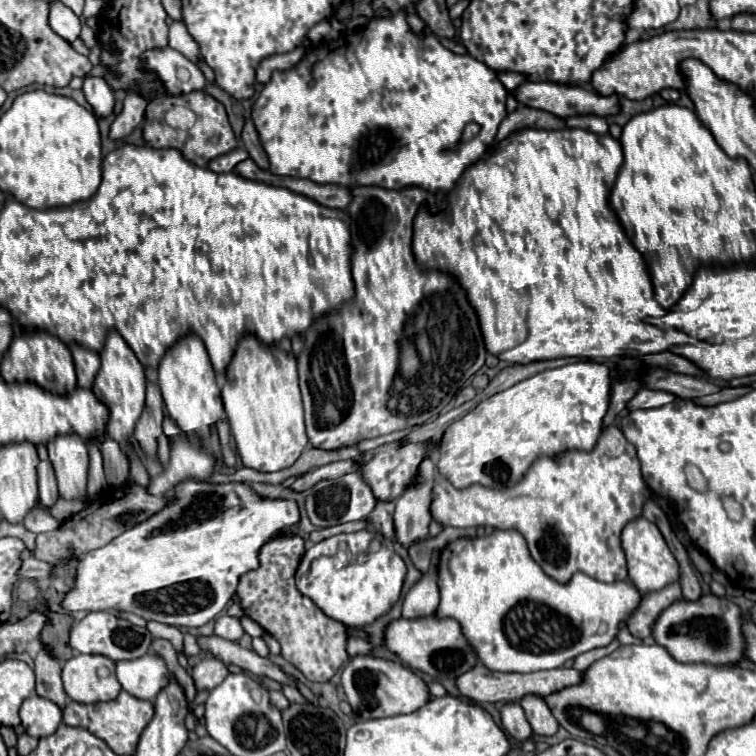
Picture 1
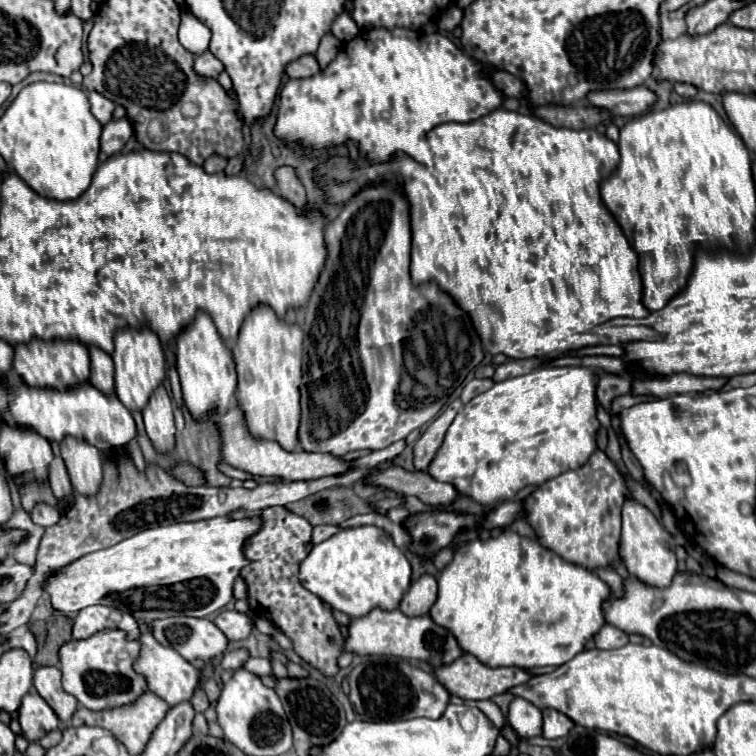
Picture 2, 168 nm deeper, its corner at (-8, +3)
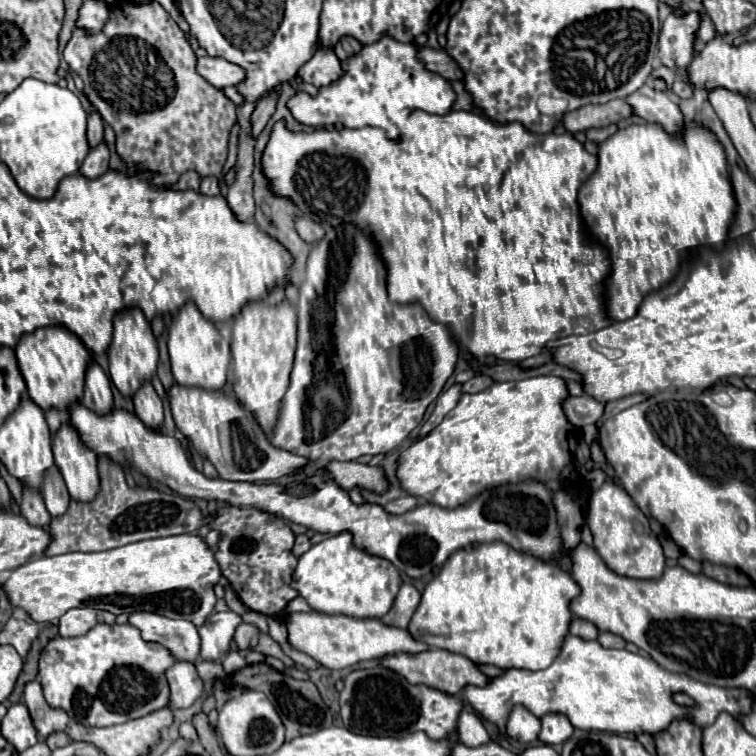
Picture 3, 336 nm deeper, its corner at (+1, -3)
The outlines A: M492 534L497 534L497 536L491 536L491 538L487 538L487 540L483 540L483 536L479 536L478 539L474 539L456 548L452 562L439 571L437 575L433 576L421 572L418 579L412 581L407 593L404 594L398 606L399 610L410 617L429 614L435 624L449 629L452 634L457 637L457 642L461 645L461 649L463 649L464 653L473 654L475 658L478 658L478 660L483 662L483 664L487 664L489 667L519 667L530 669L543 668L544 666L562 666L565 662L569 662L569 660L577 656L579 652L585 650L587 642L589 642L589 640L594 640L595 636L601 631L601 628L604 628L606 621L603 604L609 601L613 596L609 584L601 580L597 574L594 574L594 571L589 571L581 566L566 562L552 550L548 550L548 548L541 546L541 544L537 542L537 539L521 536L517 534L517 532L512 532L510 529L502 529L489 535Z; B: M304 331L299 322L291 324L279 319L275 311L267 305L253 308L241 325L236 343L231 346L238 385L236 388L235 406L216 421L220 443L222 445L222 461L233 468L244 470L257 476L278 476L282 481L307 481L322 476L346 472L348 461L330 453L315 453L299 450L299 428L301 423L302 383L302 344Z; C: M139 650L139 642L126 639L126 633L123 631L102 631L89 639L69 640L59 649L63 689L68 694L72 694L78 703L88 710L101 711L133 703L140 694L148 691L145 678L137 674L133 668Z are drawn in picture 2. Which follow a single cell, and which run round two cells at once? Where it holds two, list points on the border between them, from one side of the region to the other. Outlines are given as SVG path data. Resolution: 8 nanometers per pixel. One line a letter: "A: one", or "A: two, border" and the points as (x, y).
A: two, border (437, 575), (436, 599), (429, 613)
B: two, border (236, 404), (243, 415), (245, 427), (254, 437), (276, 441), (289, 451), (298, 450)
C: one

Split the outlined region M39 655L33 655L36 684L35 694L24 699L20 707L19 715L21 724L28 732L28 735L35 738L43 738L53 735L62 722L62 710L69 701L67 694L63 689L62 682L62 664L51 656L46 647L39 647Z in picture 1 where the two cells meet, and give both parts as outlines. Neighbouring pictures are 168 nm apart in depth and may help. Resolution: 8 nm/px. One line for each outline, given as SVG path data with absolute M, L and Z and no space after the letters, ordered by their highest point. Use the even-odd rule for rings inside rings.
M39 647L39 655L33 655L36 684L35 694L39 697L49 699L60 709L64 709L69 701L63 689L62 664L51 656L46 647Z
M37 694L24 699L19 715L20 725L25 728L28 735L35 738L53 735L62 722L62 709L49 699L39 697Z

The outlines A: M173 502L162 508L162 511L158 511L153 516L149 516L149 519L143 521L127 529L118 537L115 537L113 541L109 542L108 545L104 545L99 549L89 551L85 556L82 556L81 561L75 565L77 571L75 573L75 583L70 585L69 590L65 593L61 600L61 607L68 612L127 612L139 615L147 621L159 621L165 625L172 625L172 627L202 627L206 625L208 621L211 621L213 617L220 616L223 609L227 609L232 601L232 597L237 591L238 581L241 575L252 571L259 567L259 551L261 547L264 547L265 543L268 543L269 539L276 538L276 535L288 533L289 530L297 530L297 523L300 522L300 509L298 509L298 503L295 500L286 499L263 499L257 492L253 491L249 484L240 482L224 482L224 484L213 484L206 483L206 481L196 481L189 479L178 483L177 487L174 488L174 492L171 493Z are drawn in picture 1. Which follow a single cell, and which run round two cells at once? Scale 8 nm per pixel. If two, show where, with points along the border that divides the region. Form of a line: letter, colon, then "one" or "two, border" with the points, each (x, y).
A: one

